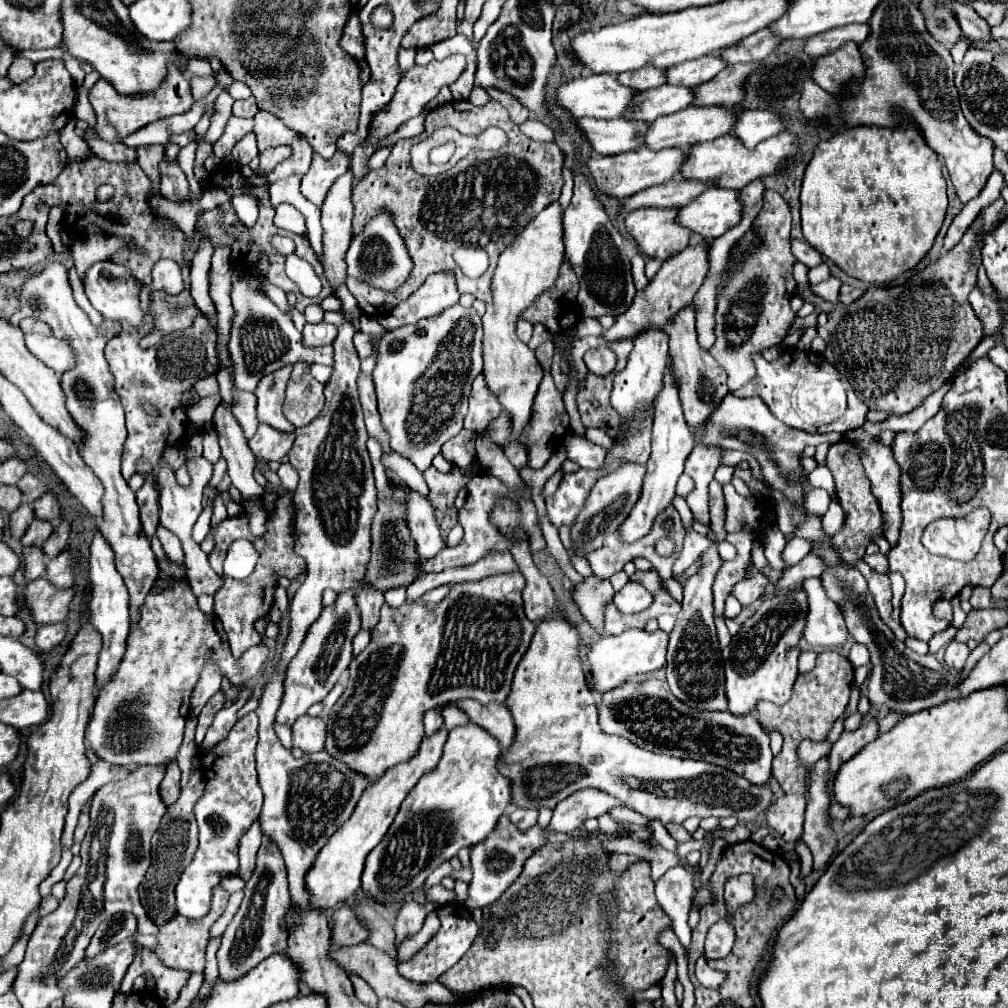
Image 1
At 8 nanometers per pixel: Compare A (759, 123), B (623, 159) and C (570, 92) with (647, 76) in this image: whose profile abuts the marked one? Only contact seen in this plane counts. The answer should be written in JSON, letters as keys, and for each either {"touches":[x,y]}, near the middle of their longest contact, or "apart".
{"A":"apart","B":"apart","C":{"touches":[625,85]}}

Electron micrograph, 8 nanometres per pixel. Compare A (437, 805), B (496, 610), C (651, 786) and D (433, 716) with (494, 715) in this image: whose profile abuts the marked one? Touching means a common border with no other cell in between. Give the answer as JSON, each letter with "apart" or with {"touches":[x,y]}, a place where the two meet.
{"A":{"touches":[488,732]},"B":{"touches":[480,702]},"C":{"touches":[514,727]},"D":"apart"}

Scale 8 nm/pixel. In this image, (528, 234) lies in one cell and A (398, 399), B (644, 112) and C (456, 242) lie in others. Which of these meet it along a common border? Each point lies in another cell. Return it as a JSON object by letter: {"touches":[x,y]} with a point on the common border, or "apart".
{"A":{"touches":[481,345]},"B":"apart","C":{"touches":[510,243]}}

